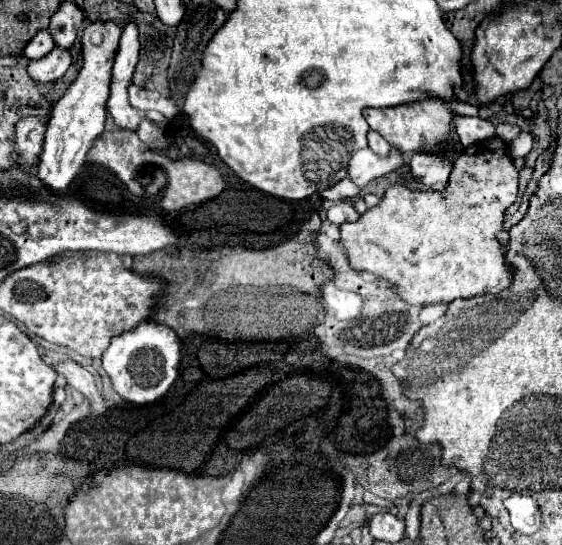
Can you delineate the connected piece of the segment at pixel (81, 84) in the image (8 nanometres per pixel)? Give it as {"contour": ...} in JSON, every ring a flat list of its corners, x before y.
{"contour":[[109,19,109,21,95,21,93,25,85,27,81,43,83,43,83,67,79,69,77,79,69,85,65,95,59,99,59,103,53,105,51,121,47,125,45,133,45,145,43,153,39,157,37,165,37,177,51,187,57,193,65,193,73,177,79,173,79,169,85,163,85,155,93,147,95,139,103,133,105,127,105,105,109,99,109,83,111,83,111,67,113,67,113,55,119,47,123,27]]}

